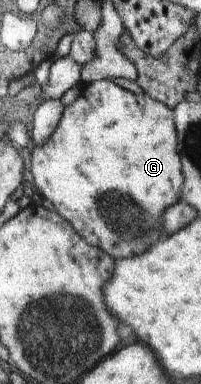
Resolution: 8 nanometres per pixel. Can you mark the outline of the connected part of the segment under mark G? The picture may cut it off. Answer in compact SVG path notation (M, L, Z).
M109 79L87 83L83 85L79 98L65 106L55 132L41 144L35 144L35 148L31 150L31 157L31 173L35 182L33 188L36 191L31 197L32 204L42 206L44 199L49 200L49 202L53 203L55 211L60 216L63 216L63 219L67 220L68 224L71 224L71 227L83 240L87 240L91 246L101 248L103 252L107 252L111 259L117 258L119 260L119 258L140 256L143 252L147 252L147 248L151 244L157 244L159 240L166 238L165 230L161 228L161 224L163 224L163 210L181 201L181 188L183 187L184 179L178 152L173 109L167 108L165 104L153 100L147 94L133 94L129 90L124 90Z

